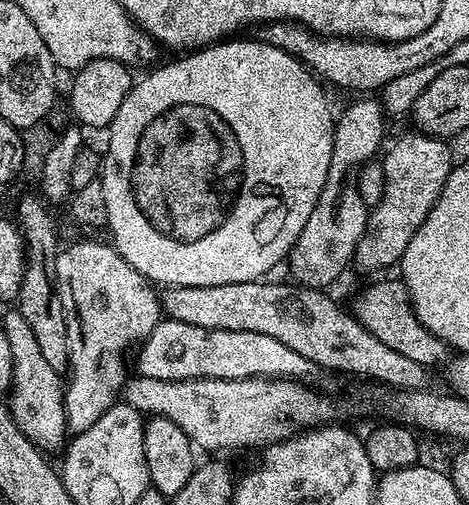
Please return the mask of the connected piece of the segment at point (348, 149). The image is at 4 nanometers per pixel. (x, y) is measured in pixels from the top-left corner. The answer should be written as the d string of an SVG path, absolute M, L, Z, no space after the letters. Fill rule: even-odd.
M357 98L354 104L347 105L336 117L327 182L323 182L323 190L315 202L315 210L311 210L307 226L303 226L299 238L293 243L293 251L287 257L289 272L298 285L328 289L328 284L335 283L344 274L345 267L354 263L359 238L363 238L363 230L371 211L359 194L359 174L376 157L373 155L382 151L386 143L385 120L387 121L387 113L381 100L377 98Z

